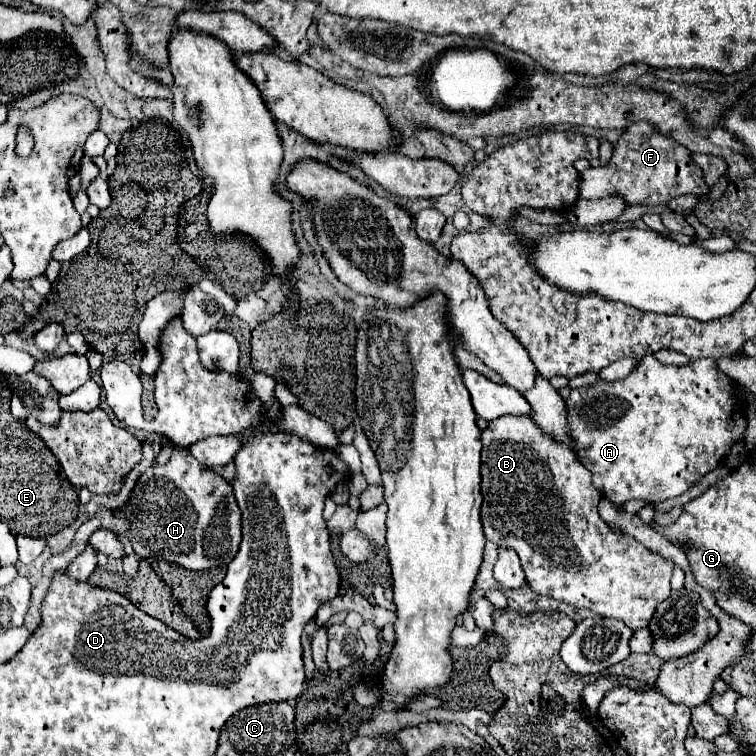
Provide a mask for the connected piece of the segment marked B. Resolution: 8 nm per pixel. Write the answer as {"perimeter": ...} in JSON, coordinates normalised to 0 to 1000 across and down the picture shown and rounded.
{"perimeter":[[[663,550],[663,553],[657,553],[657,556],[647,558],[647,563],[639,569],[636,582],[639,582],[639,595],[636,595],[636,653],[639,653],[636,693],[639,693],[639,701],[642,701],[642,712],[655,717],[660,725],[679,725],[687,733],[689,749],[692,749],[694,762],[697,762],[697,772],[702,775],[705,783],[710,783],[716,788],[729,788],[734,794],[745,794],[745,796],[750,796],[761,804],[784,807],[787,812],[795,812],[795,815],[803,815],[803,817],[819,817],[837,833],[856,831],[858,820],[866,812],[869,799],[874,799],[888,786],[885,767],[888,767],[890,743],[885,738],[872,738],[872,733],[856,728],[840,712],[835,712],[829,706],[813,706],[813,704],[806,701],[806,696],[800,696],[798,685],[790,677],[790,664],[795,661],[795,653],[782,643],[782,624],[763,608],[761,601],[755,601],[750,587],[729,582],[729,574],[718,571],[700,550]]]}

